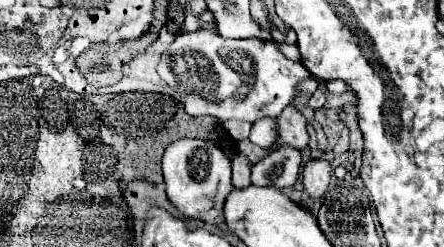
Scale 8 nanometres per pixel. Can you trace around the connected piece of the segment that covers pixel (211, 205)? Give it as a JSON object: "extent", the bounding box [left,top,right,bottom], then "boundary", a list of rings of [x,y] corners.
{"extent":[163,140,231,224],"boundary":[[[177,140],[169,144],[163,156],[163,176],[165,176],[165,186],[167,186],[167,198],[169,202],[187,218],[193,220],[203,220],[207,224],[223,224],[223,206],[225,200],[231,192],[231,162],[223,154],[223,148],[205,140]]]}

